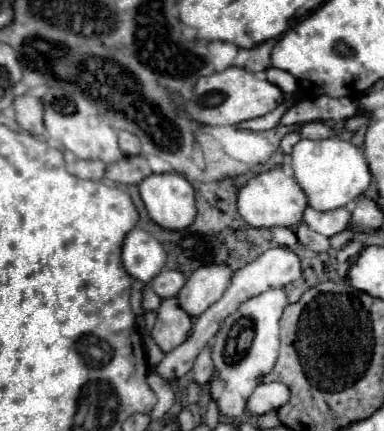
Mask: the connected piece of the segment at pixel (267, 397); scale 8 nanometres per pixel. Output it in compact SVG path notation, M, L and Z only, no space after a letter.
M260 383L248 399L248 411L254 415L264 415L268 411L278 411L288 403L288 387L284 383Z

